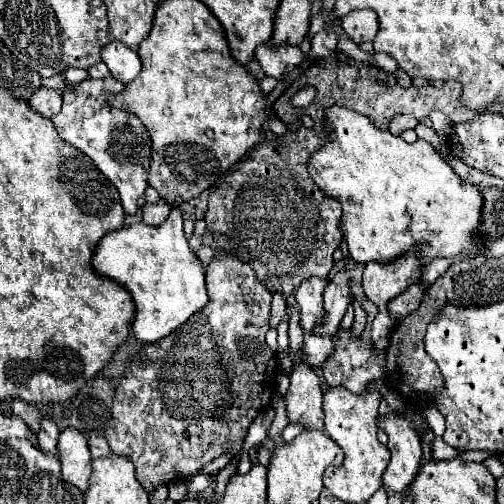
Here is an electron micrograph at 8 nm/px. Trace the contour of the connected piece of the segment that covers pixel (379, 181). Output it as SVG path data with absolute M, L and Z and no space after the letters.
M331 106L325 116L329 120L327 132L331 136L331 142L317 150L309 158L307 166L315 184L327 196L333 196L341 202L343 236L349 246L349 256L355 262L387 262L413 250L421 256L421 264L425 266L435 258L477 258L491 244L487 236L481 234L481 188L457 176L447 160L443 160L429 142L417 140L413 144L407 144L401 136L395 136L389 130L375 128L373 122L349 108Z

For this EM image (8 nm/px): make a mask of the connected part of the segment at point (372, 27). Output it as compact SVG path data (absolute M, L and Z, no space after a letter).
M355 10L341 18L341 26L353 42L361 44L361 42L371 42L375 38L379 30L379 20L373 10Z

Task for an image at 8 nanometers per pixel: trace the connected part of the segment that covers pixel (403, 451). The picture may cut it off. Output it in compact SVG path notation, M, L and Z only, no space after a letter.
M393 414L377 418L377 426L381 426L389 436L387 448L391 452L391 462L383 474L383 486L395 494L403 494L421 466L423 450L419 436L407 420Z

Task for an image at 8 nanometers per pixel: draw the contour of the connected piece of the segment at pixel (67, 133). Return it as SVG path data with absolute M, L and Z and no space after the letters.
M111 76L103 80L87 78L79 84L67 84L63 92L63 108L57 116L53 116L53 124L63 142L75 146L95 160L97 168L119 190L125 214L135 214L139 208L137 200L149 186L147 174L151 168L151 144L149 132L145 132L145 124L141 124L137 116L109 106L109 96L123 92L123 88L125 84Z

